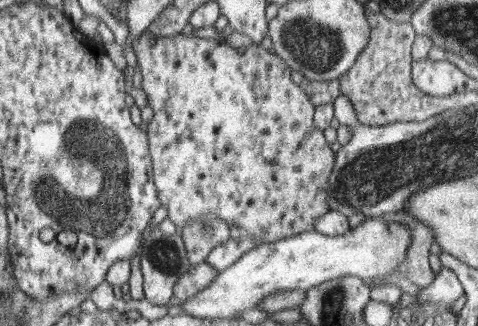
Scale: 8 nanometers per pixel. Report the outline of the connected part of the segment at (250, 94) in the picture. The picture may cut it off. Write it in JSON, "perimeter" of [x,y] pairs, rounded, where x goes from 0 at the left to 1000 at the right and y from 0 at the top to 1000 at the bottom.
{"perimeter":[[[305,92],[295,95],[295,107],[274,132],[274,144],[287,166],[287,212],[293,224],[289,261],[305,285],[308,316],[324,350],[308,405],[312,405],[312,433],[320,433],[320,531],[322,555],[328,555],[328,592],[335,592],[337,632],[345,632],[349,663],[368,690],[372,709],[412,666],[421,672],[454,666],[471,678],[479,696],[496,693],[506,715],[529,724],[538,748],[594,736],[630,712],[659,706],[661,678],[695,641],[684,583],[692,567],[697,515],[703,512],[703,469],[692,457],[692,442],[682,433],[676,396],[659,393],[655,359],[661,322],[632,261],[621,261],[605,242],[609,224],[592,178],[579,166],[571,169],[550,141],[533,132],[517,141],[510,163],[500,163],[467,120],[437,123],[404,107],[387,110],[381,101],[370,113],[320,113],[320,101]]]}

